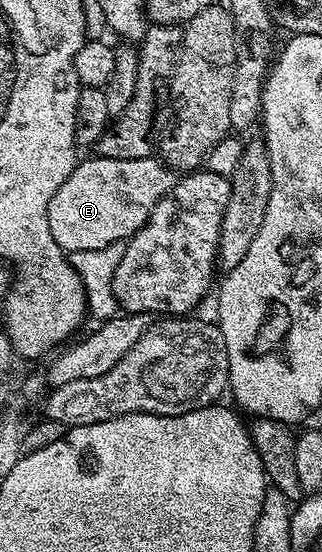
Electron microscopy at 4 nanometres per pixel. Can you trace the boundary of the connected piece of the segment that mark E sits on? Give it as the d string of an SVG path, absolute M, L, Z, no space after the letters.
M97 156L81 159L48 206L52 238L68 254L127 241L147 222L159 200L174 189L175 181L173 170L154 156L140 160L112 160Z

